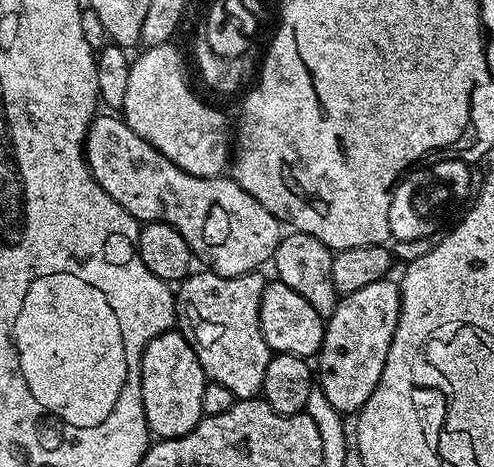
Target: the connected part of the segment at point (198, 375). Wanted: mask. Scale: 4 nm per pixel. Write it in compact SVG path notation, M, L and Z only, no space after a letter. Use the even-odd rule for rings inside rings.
M178 330L160 332L146 347L140 359L140 389L144 403L144 417L149 433L162 440L173 440L190 434L204 416L202 390L206 377L198 362L198 354Z

